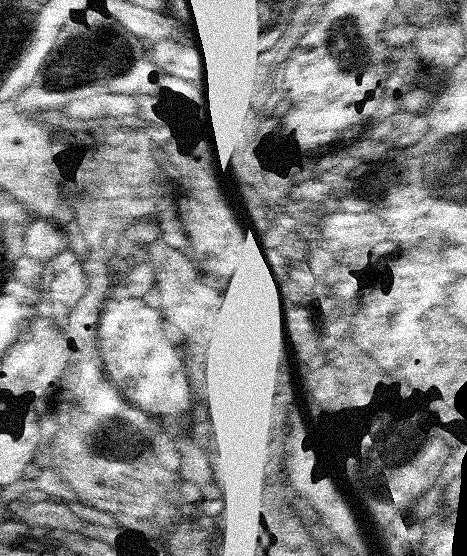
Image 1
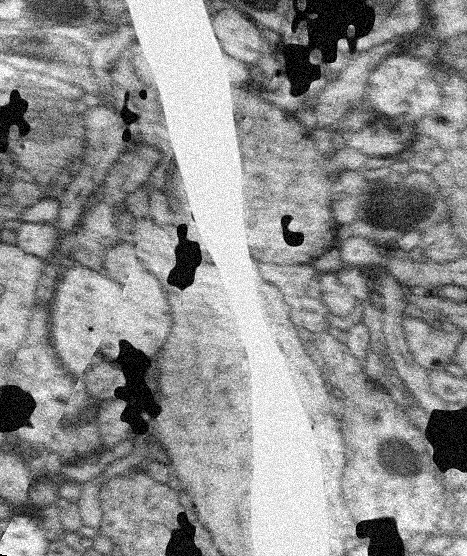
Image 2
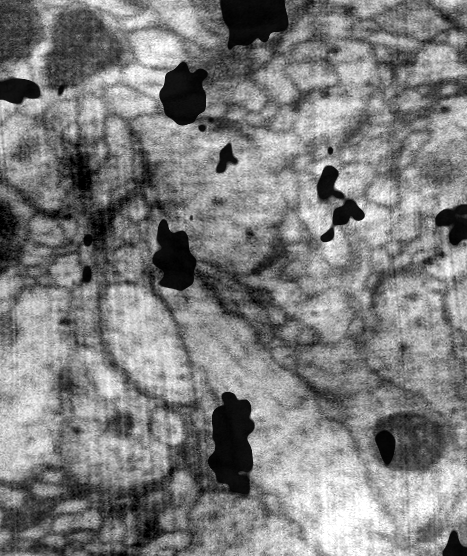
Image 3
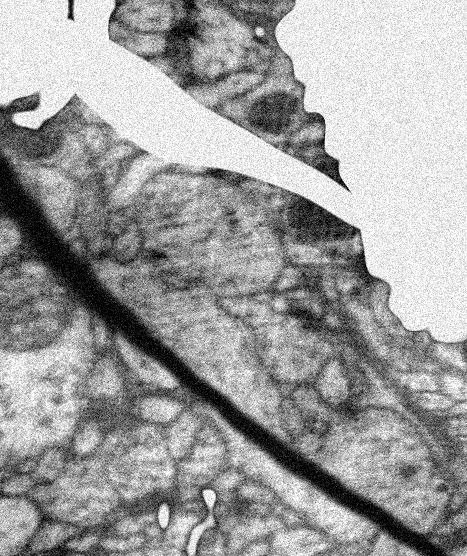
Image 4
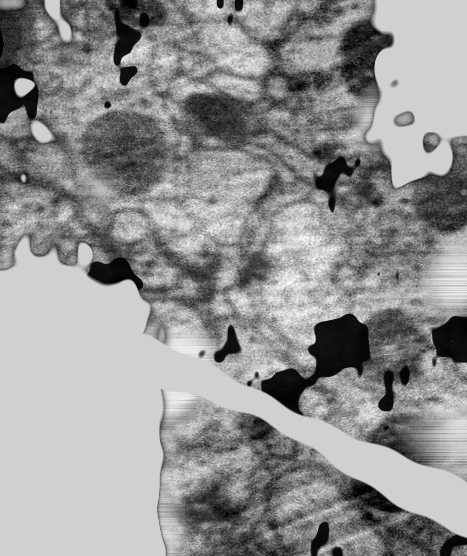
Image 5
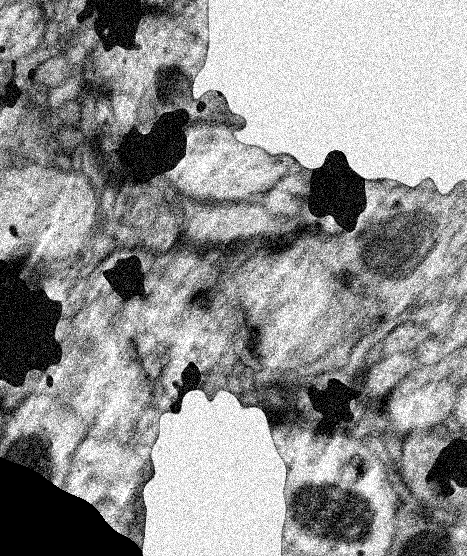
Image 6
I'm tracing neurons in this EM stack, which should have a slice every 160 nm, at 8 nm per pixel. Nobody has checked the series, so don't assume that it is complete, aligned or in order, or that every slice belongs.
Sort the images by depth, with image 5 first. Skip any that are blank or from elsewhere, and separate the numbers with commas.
5, 6, 1, 3, 2, 4

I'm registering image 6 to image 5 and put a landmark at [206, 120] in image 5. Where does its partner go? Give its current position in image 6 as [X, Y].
[362, 338]

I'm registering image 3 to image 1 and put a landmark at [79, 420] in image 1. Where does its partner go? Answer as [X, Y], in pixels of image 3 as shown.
[85, 409]

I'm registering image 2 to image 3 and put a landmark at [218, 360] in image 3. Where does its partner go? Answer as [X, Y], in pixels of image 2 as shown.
[193, 338]

